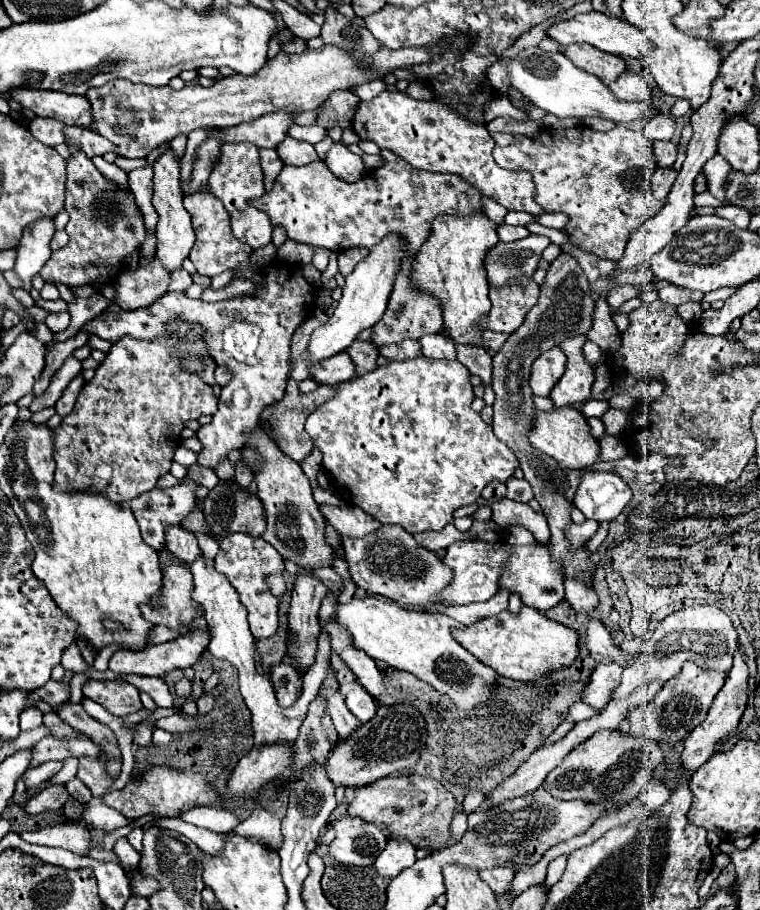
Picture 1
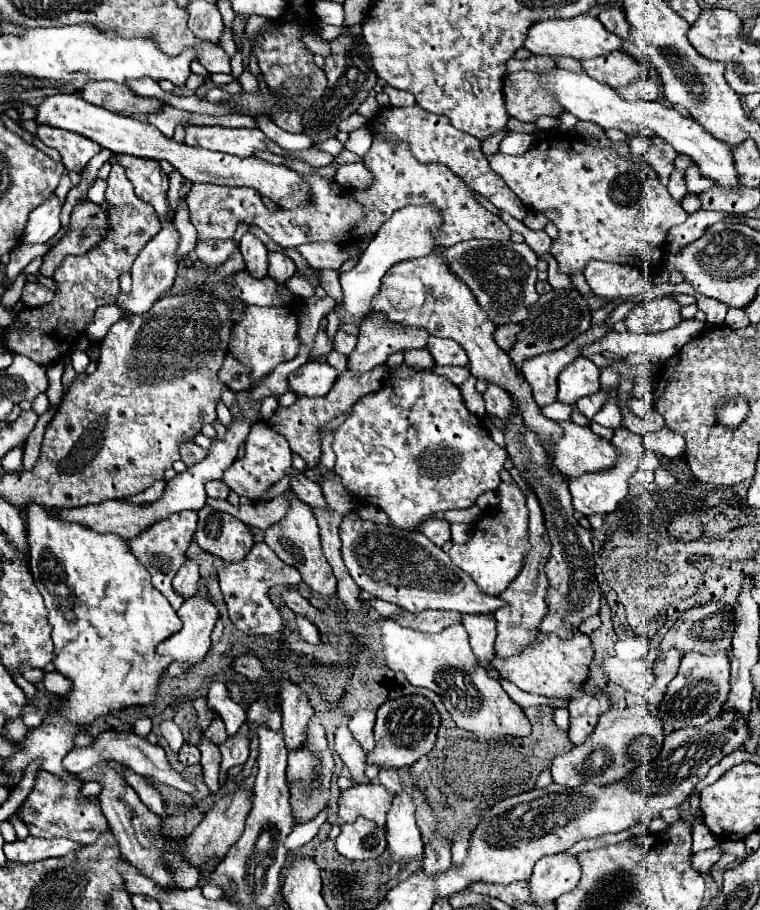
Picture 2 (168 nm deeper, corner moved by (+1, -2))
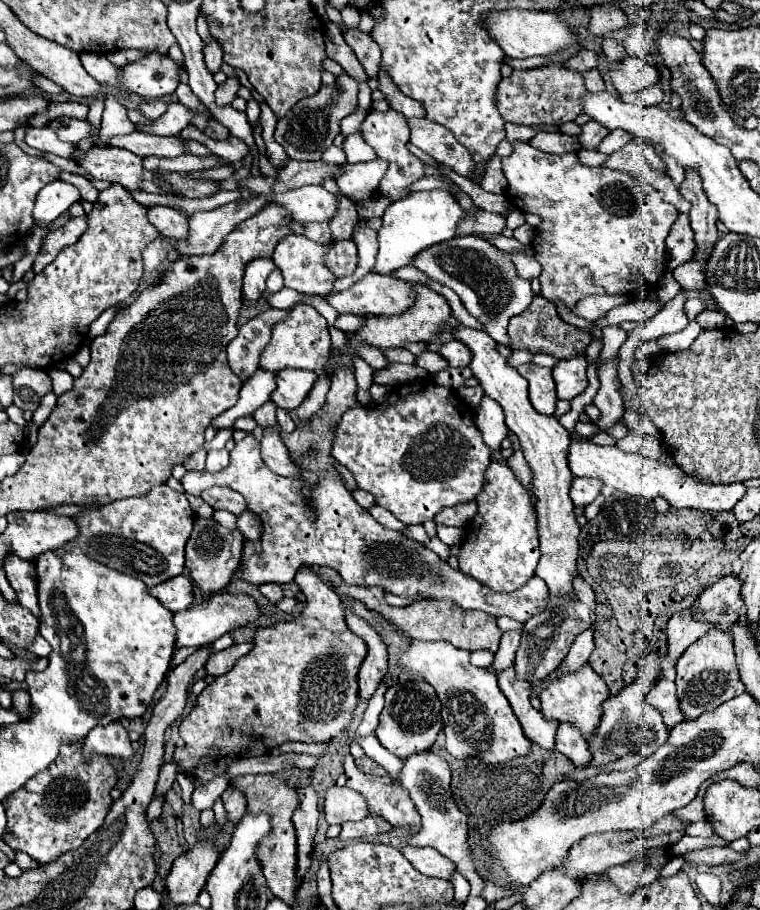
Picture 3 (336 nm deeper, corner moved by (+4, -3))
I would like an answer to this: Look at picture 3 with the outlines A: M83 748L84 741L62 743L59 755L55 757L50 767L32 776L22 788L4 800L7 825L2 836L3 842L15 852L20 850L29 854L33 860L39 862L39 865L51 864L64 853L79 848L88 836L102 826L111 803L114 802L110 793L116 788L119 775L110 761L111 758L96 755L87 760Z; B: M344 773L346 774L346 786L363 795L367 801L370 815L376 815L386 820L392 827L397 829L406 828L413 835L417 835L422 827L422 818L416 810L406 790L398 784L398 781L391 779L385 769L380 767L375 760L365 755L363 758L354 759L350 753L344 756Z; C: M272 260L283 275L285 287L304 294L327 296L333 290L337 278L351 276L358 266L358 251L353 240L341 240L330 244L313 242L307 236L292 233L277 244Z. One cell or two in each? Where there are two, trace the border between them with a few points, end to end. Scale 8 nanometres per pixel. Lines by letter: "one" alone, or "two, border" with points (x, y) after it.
A: one
B: two, border (354, 759), (356, 767), (366, 774), (380, 776), (386, 774)
C: two, border (332, 243), (330, 249), (325, 254), (325, 264), (337, 277)

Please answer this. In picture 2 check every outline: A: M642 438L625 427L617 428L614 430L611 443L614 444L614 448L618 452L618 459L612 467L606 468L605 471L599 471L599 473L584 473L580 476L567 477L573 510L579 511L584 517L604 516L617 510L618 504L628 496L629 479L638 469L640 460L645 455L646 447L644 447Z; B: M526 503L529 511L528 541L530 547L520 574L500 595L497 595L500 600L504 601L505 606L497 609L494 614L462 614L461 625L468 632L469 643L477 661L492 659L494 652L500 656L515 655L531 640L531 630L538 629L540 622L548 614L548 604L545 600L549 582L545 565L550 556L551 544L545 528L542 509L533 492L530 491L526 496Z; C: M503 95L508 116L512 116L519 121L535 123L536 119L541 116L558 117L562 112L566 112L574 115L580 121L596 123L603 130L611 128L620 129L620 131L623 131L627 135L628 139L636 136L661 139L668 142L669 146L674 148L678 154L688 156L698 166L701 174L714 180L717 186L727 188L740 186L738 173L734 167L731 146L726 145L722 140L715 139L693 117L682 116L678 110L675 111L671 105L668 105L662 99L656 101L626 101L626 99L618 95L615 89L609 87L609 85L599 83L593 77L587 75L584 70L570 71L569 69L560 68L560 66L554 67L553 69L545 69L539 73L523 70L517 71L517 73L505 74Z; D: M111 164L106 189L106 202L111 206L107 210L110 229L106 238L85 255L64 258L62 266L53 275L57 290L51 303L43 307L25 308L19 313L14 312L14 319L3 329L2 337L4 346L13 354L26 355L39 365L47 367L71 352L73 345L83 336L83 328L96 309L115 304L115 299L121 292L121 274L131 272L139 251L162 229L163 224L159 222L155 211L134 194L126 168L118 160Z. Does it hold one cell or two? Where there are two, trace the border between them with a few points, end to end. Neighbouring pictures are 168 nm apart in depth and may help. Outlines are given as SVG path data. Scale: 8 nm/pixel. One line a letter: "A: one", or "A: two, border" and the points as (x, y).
A: one
B: two, border (493, 614), (496, 621), (495, 651)
C: two, border (539, 73), (537, 75), (538, 86), (563, 111)
D: one

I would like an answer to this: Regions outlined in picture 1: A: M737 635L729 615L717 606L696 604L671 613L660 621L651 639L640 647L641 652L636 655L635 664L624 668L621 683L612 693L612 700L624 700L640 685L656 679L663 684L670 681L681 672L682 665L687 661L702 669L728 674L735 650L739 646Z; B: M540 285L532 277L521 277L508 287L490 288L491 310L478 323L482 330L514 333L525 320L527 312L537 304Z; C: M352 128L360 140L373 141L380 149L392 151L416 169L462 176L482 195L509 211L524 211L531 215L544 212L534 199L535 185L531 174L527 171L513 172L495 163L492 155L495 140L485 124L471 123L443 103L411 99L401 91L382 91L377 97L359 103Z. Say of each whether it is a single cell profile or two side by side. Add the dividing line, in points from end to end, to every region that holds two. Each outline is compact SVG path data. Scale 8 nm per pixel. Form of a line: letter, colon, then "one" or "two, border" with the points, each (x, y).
A: one
B: one
C: one

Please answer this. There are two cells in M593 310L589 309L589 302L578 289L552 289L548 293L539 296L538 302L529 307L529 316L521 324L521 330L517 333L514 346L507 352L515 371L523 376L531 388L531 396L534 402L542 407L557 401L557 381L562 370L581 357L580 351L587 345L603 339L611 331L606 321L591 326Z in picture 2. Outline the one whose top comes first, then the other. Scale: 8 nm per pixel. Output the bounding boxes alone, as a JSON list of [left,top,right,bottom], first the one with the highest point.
[[507,289,593,373],[521,321,611,407]]

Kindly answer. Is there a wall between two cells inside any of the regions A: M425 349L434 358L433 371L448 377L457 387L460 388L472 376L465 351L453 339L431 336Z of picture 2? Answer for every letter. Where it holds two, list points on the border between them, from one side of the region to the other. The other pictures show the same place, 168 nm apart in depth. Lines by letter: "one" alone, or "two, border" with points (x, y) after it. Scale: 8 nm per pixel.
A: two, border (467, 365), (451, 365), (435, 366)

